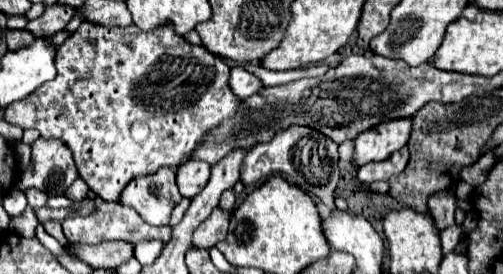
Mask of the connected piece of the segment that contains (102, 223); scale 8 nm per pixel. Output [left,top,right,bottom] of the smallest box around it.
[62,201,170,243]

